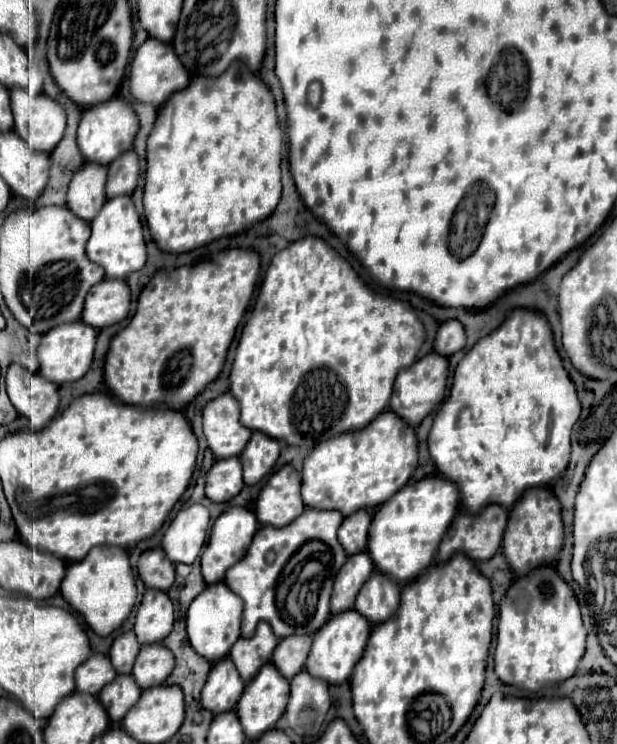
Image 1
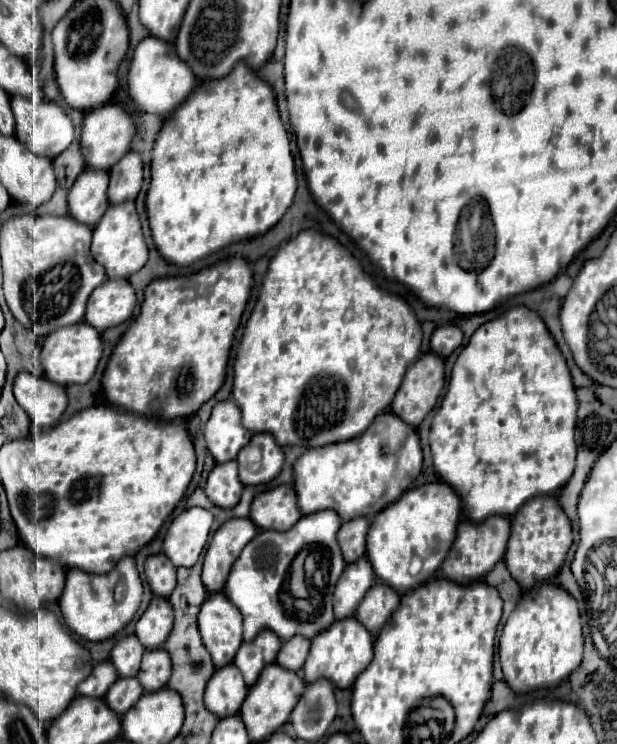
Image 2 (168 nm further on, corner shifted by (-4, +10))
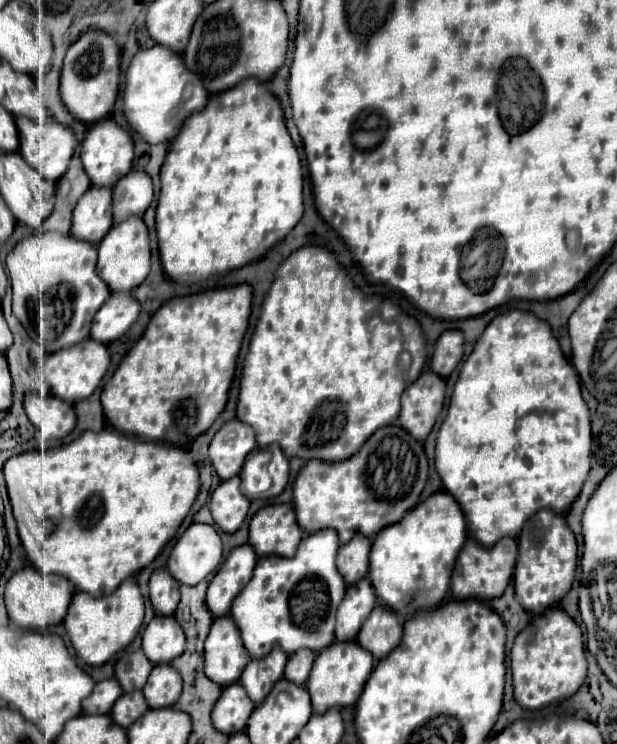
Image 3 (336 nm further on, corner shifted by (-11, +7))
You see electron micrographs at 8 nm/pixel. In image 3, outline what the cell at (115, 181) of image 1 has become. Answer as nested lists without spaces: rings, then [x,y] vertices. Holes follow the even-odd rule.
[[[131,171],[113,187],[113,223],[143,215],[153,201],[153,183],[145,171]]]

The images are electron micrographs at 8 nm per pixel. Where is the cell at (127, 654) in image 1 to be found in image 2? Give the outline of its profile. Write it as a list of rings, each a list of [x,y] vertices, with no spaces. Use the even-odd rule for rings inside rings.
[[[130,634],[116,642],[116,646],[112,648],[110,660],[116,666],[120,676],[136,676],[142,654],[144,654],[144,646],[140,644],[136,634]]]

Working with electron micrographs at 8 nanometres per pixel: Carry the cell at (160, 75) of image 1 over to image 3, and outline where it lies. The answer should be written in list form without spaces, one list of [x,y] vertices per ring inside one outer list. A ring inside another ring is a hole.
[[[163,45],[139,51],[125,73],[123,115],[133,131],[149,145],[171,143],[185,119],[195,111],[201,111],[207,105],[207,99],[205,87],[199,83],[197,75],[185,67],[183,57]]]

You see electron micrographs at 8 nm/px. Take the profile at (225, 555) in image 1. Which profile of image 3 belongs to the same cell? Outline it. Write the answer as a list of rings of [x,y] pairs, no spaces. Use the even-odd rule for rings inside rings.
[[[249,545],[235,547],[231,555],[225,559],[217,575],[207,587],[207,609],[211,615],[227,615],[235,595],[247,585],[257,563],[257,555]]]

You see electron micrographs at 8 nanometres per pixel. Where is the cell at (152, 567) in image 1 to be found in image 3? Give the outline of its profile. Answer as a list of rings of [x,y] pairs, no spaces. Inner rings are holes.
[[[157,569],[149,579],[149,599],[157,615],[173,615],[179,605],[179,583],[165,569]]]

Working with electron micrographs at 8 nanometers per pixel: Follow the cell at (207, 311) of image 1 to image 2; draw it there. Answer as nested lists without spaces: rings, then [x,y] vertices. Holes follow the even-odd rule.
[[[242,256],[220,260],[190,276],[152,280],[138,318],[122,334],[108,360],[102,378],[108,402],[160,420],[192,416],[224,382],[232,340],[250,288],[252,268]]]

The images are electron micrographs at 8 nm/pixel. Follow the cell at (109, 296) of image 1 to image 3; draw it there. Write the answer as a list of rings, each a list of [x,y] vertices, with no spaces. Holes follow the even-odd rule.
[[[111,293],[107,303],[95,313],[91,339],[107,345],[123,337],[139,317],[139,303],[131,293]]]

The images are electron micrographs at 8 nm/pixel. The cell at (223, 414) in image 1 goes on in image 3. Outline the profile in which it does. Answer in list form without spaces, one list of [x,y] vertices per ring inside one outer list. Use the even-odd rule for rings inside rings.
[[[233,419],[225,423],[209,445],[209,459],[221,481],[241,473],[247,455],[255,449],[255,433],[251,427]]]

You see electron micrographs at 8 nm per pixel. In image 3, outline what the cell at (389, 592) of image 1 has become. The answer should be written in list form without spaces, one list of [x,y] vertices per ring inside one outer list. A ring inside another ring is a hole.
[[[377,605],[367,623],[363,623],[357,635],[357,643],[361,647],[367,647],[367,651],[371,651],[371,655],[375,655],[375,659],[379,661],[383,659],[383,655],[389,655],[399,645],[401,635],[401,619],[383,605]]]

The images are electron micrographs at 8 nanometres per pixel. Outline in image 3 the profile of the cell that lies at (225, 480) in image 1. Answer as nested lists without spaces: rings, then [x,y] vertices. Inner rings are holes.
[[[239,477],[223,481],[211,495],[209,511],[223,533],[235,533],[249,511],[249,499],[241,493]]]

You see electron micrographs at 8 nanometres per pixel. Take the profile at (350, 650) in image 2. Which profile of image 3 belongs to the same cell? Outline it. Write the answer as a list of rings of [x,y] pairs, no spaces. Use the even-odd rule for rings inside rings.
[[[355,641],[349,643],[333,643],[327,649],[317,653],[315,665],[311,669],[311,675],[305,683],[309,695],[311,695],[311,703],[313,703],[313,711],[323,715],[325,711],[329,711],[331,707],[353,707],[373,671],[373,657],[369,651],[365,651],[363,647],[359,647]]]

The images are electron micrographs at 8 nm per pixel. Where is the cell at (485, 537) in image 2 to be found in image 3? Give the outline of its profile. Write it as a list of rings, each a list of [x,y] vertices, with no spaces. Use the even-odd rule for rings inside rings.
[[[511,537],[501,539],[491,549],[479,547],[479,543],[475,539],[469,539],[455,563],[455,571],[451,577],[451,597],[453,599],[469,599],[469,597],[497,599],[497,597],[501,597],[505,593],[507,585],[511,583],[515,555],[517,555],[517,541]]]

